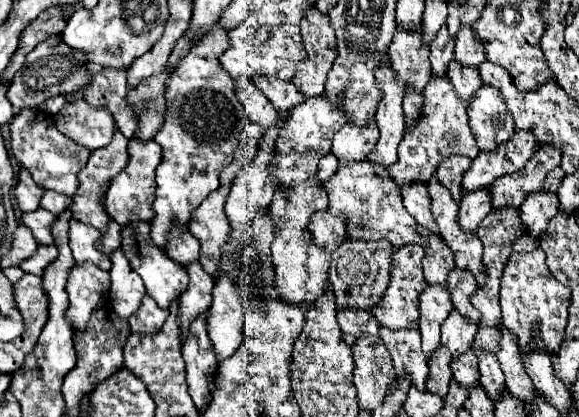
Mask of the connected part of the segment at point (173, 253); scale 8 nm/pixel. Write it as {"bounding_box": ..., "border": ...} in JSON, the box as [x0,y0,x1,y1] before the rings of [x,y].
{"bounding_box":[166,232,200,266],"border":[[[188,232],[188,236],[180,236],[180,240],[168,240],[166,254],[176,264],[188,266],[192,262],[198,262],[198,258],[200,258],[200,244],[196,244],[196,238]]]}

